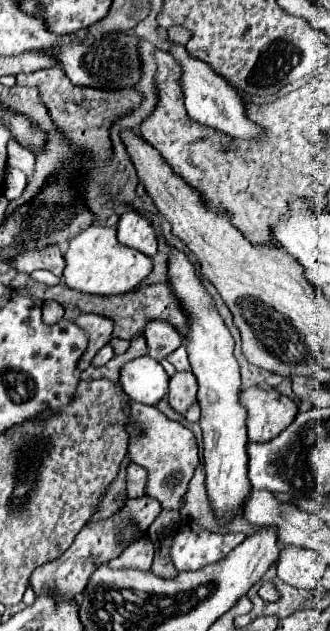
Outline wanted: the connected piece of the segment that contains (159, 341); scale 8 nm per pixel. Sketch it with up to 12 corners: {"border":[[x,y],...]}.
{"border":[[148,321],[144,337],[158,361],[182,345],[172,323]]}

